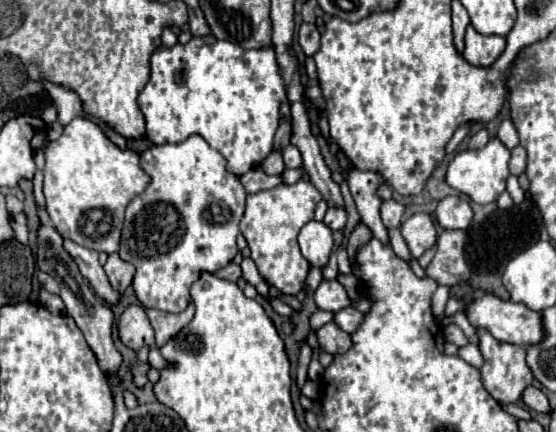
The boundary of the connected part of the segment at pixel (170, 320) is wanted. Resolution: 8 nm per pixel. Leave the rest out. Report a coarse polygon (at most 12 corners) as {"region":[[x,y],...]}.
{"region":[[191,305],[173,315],[147,309],[157,347],[175,337],[191,319]]}

